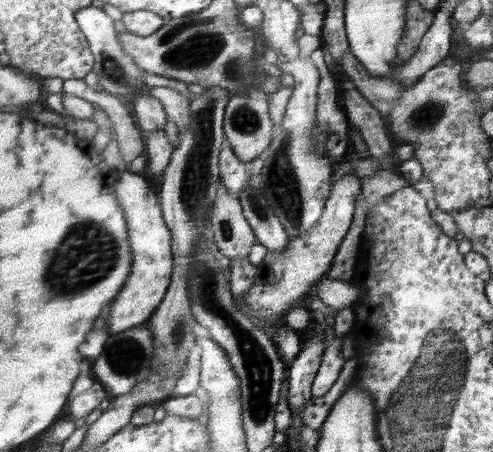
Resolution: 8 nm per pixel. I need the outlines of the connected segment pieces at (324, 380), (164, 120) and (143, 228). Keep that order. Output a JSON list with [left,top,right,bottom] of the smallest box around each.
[[313,335,346,397],[132,93,169,134],[110,169,176,335]]

